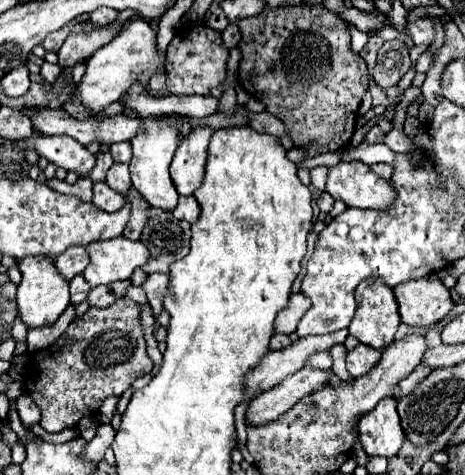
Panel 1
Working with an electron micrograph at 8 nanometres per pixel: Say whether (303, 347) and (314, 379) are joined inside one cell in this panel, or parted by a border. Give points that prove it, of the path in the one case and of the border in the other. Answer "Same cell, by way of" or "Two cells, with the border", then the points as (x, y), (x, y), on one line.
Two cells, with the border (258, 394), (275, 388), (281, 381), (288, 379), (288, 376), (293, 376), (302, 368), (307, 367)

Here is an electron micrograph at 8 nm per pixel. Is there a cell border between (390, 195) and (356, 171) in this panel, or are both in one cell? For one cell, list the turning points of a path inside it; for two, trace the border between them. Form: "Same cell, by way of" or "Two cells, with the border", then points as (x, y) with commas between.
Same cell, by way of (370, 194)

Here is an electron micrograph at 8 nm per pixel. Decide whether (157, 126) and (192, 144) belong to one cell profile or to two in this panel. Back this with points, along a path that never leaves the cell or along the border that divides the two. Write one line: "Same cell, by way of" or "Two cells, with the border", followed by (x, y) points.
Two cells, with the border (179, 195), (172, 182), (169, 167), (176, 148), (178, 148), (181, 141)

